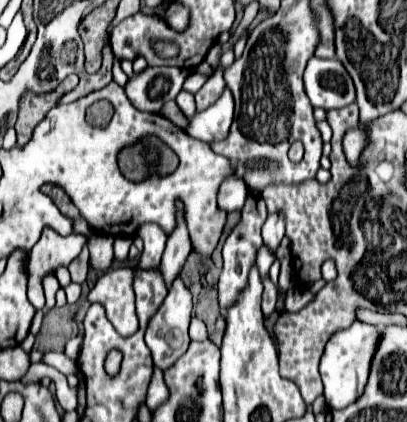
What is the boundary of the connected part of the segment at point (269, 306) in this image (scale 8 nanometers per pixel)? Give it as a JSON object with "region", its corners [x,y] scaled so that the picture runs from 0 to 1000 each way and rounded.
{"region":[[[654,654],[649,664],[649,701],[644,701],[644,744],[658,754],[678,735],[678,673]]]}

